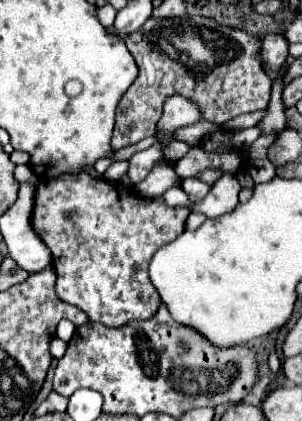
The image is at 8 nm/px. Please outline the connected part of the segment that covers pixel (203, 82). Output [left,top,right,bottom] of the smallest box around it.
[112,16,272,150]

